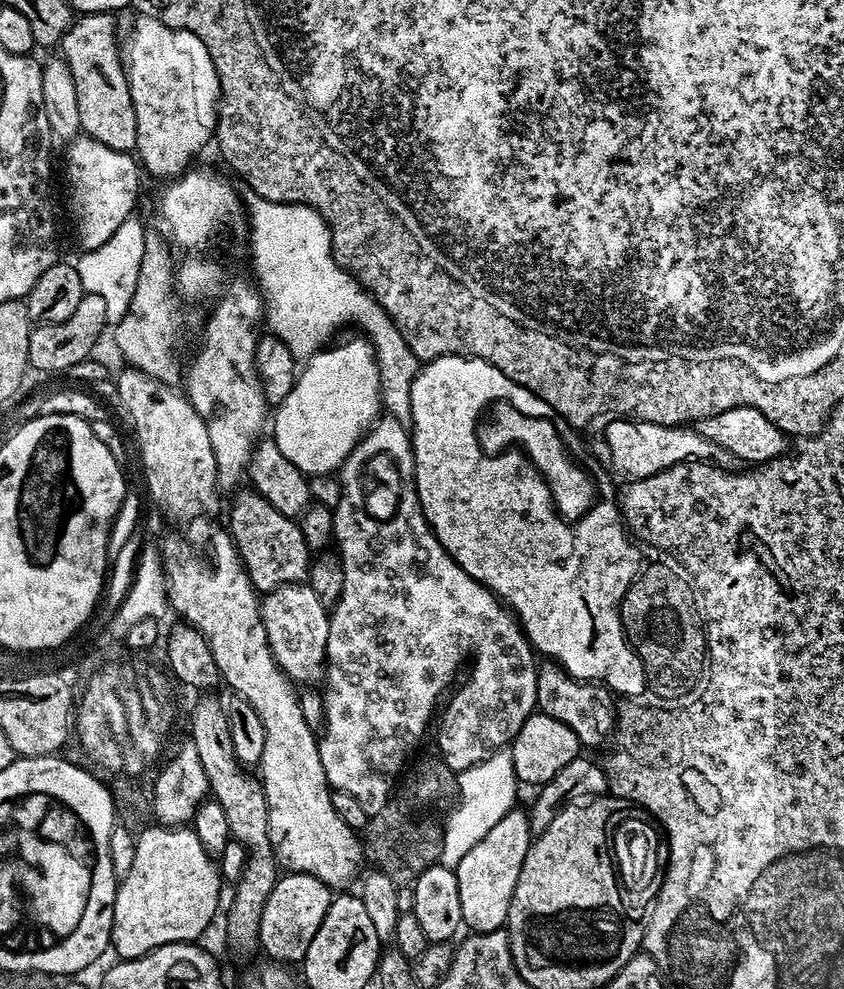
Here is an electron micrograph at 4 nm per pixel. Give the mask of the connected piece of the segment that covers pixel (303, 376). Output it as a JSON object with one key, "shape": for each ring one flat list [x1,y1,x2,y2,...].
{"shape":[[359,339,352,340,349,344,333,343,309,357,299,369,296,385,275,409,270,432,272,428,271,435,275,439,278,450,282,450,282,454,286,454,286,458,290,458,290,462,294,462,294,466,298,466,298,470,302,470,309,478,339,473,350,450,354,450,356,443,368,433,368,429,381,415,382,393,376,351,368,339]]}

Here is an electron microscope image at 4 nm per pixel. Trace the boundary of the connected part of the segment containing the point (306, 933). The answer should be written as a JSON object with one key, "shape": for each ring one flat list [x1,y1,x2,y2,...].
{"shape":[[288,872,281,875,262,910,260,948,268,955,267,959,284,966,299,965,306,950,310,950,310,942,314,942,314,934,318,934,318,926,322,926,322,918,326,918,333,895,333,889,310,874]]}

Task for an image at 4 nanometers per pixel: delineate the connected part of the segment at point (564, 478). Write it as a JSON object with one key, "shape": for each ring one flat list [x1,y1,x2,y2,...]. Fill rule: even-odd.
{"shape":[[443,356,437,360,429,360,421,367,414,378,414,386,410,388,410,439,412,442,412,463,416,474,416,493,424,511,424,517,432,528,432,533,438,538,454,562,470,574,482,586,486,586,497,596,500,603,507,606,512,615,520,621,528,643,541,657,555,662,576,680,586,680,593,684,603,684,609,692,620,696,645,695,646,681,644,678,644,663,635,648,628,643,624,635,624,624,620,621,620,602,624,591,632,585,638,575,638,565,641,563,637,545,630,539,626,525,620,515,617,489,612,489,612,480,608,477,609,469,599,464,588,453,586,445,580,441,581,433,573,428,568,421,562,419,549,404,542,402,530,390,518,386,516,380,510,379,506,372,498,370,490,362,477,360,471,356],[552,436,552,492,544,481,542,473,536,469,536,464,528,456,544,456,548,452,548,439],[556,504,568,508,568,524,564,516,556,512]]}

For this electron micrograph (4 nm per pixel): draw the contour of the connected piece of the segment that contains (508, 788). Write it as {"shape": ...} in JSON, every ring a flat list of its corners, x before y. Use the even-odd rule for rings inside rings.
{"shape":[[511,751,495,752,490,754,490,758,462,770,456,778,456,801,451,805,452,813,442,820,442,850,439,863,455,870,462,858,466,858,466,854,470,854,470,850,474,850,474,846,478,846,478,842,482,842,482,838,486,838,486,834,494,830,494,825,502,822,502,818,517,807,516,788,518,789,518,781]]}

